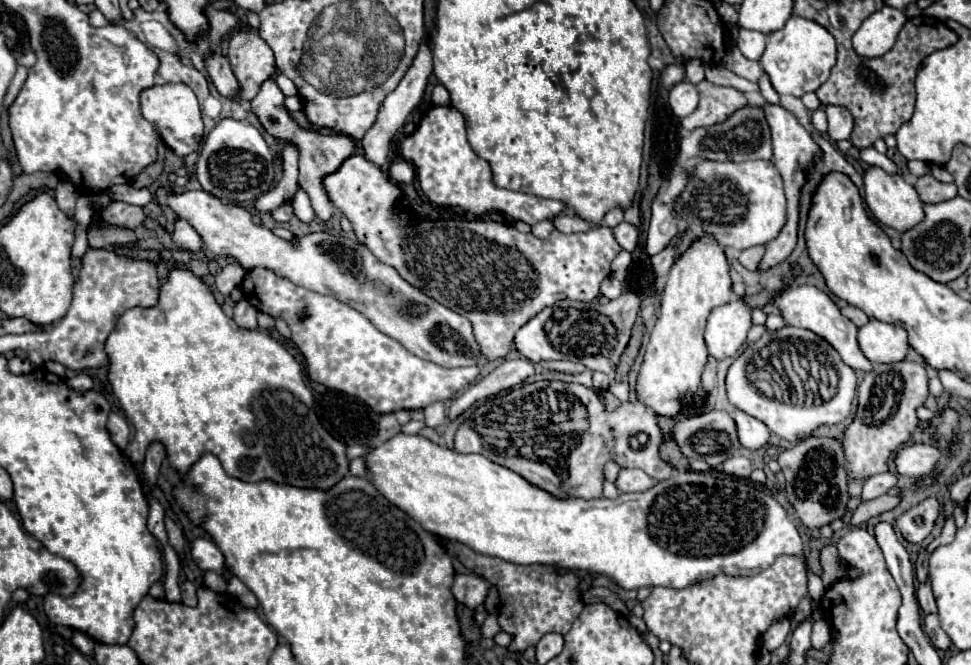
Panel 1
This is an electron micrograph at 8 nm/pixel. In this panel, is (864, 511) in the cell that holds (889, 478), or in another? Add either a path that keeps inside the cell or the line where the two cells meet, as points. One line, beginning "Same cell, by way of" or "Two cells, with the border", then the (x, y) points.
Two cells, with the border (862, 500), (869, 501), (875, 499), (876, 497), (880, 497), (880, 495), (885, 495), (886, 493), (889, 493), (894, 490)

